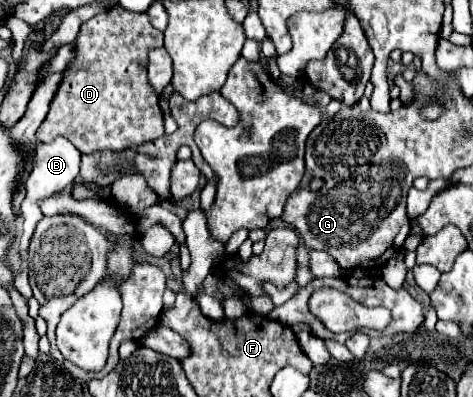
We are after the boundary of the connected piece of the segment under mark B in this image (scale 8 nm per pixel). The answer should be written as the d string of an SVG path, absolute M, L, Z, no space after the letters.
M57 137L51 143L37 143L37 151L35 151L35 159L33 159L33 171L31 171L27 183L25 183L27 197L25 197L23 205L21 205L24 219L23 234L17 241L17 251L19 251L23 262L26 262L28 258L29 243L31 235L35 231L35 225L43 217L43 213L39 211L39 207L35 203L39 199L43 199L43 197L55 195L55 193L63 191L67 185L71 185L75 181L75 177L79 175L79 161L81 161L81 153L65 137Z

